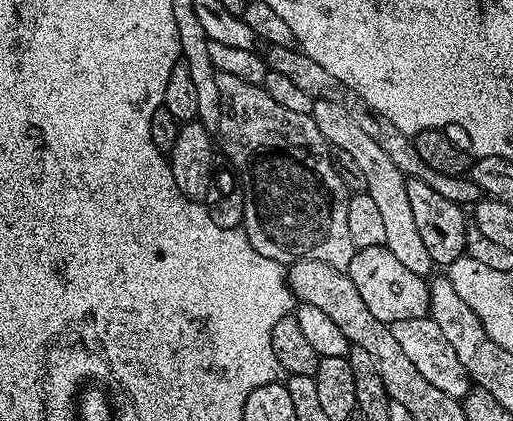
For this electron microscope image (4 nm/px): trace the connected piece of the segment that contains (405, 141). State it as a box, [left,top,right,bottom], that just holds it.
[263,46,482,205]

